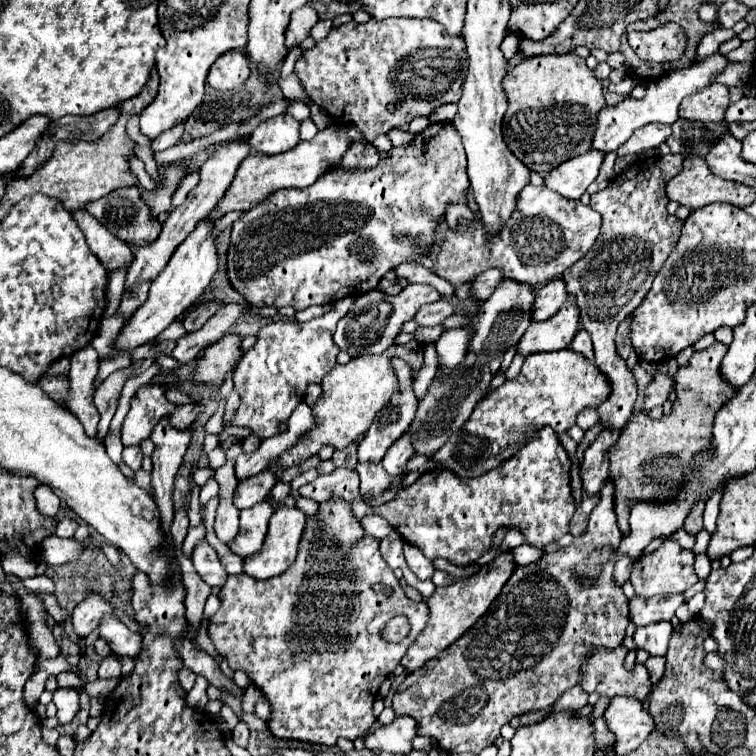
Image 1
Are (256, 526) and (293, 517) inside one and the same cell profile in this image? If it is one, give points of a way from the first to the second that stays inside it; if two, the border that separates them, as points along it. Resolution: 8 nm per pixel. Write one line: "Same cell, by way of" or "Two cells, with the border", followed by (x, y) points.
Two cells, with the border (244, 557), (252, 556), (255, 552), (261, 550), (269, 529), (269, 520), (274, 510)

